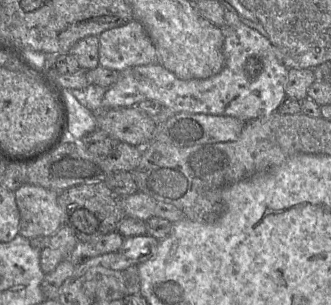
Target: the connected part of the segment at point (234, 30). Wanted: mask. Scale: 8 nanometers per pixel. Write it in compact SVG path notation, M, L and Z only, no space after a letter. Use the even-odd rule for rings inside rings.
M242 22L233 27L224 26L223 36L225 65L217 75L207 79L181 80L159 63L131 67L121 71L117 82L107 89L102 100L102 109L135 107L141 101L151 100L175 113L230 116L245 122L277 112L286 97L288 68L278 59L268 37Z

